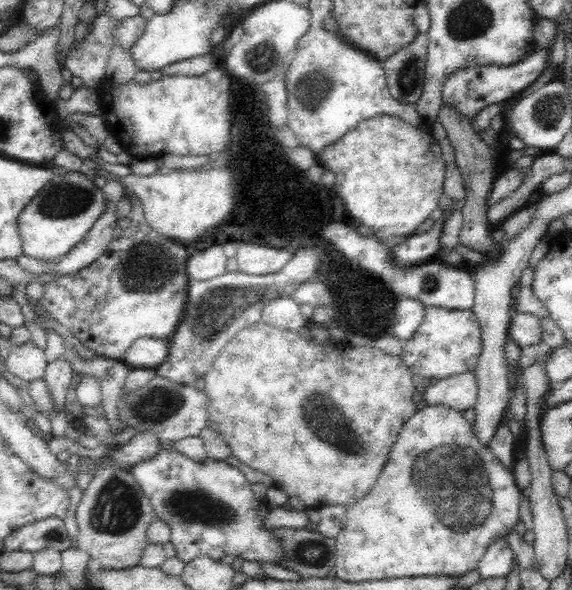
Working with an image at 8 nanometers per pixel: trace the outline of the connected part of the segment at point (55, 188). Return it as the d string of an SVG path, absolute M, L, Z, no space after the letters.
M85 170L68 171L66 175L54 175L19 215L18 227L23 253L34 259L52 263L79 244L92 229L94 222L106 207L102 189L88 179Z

